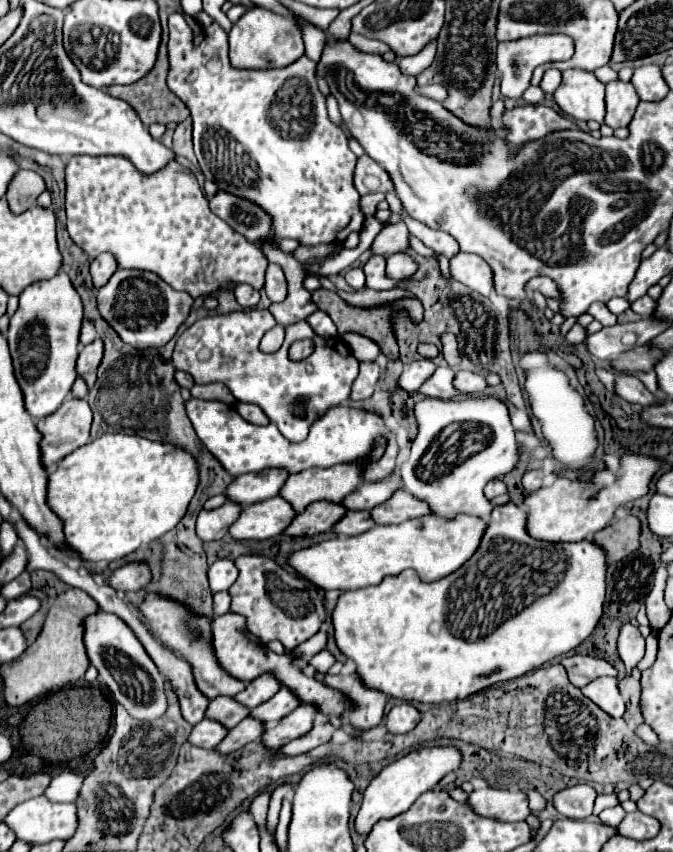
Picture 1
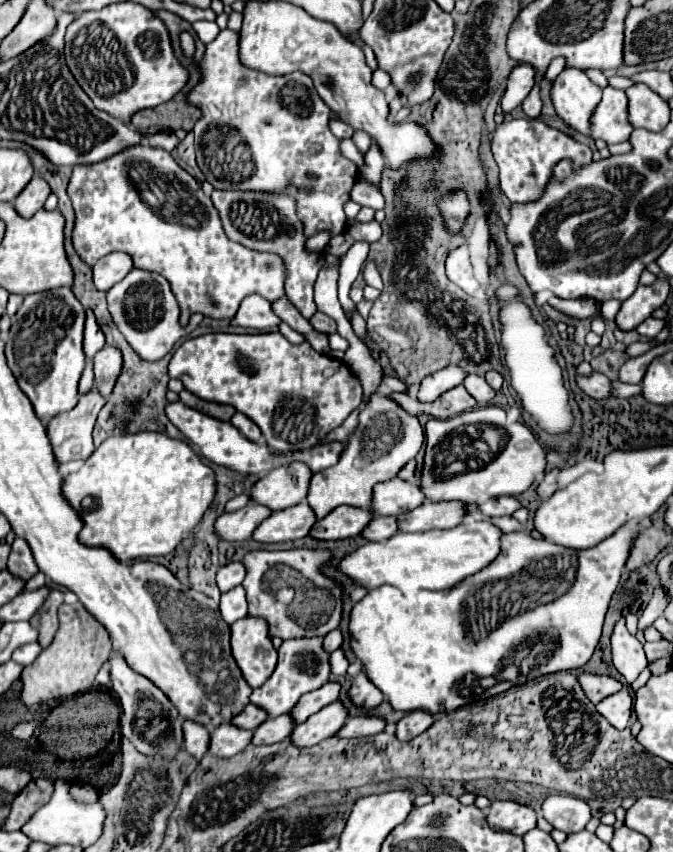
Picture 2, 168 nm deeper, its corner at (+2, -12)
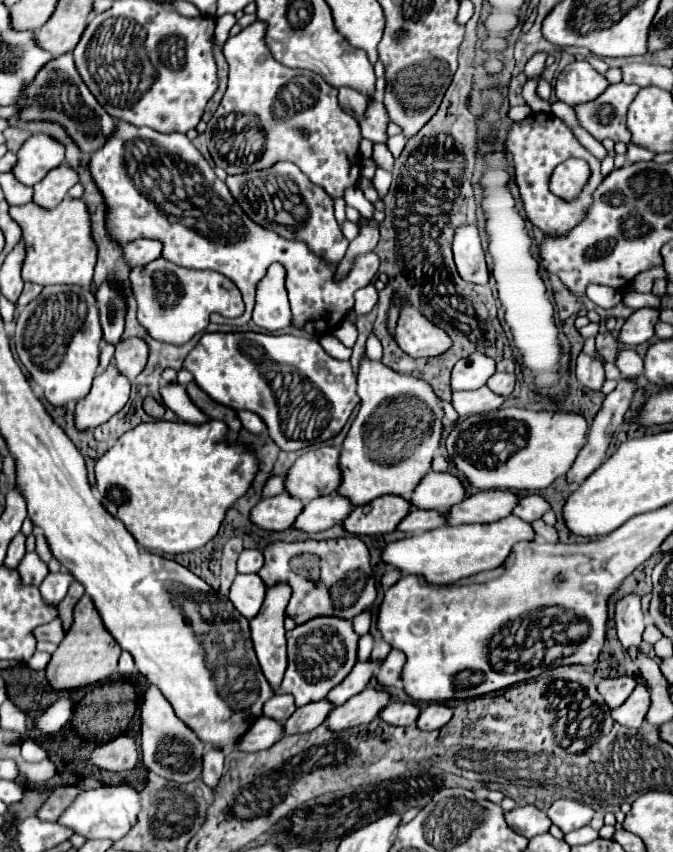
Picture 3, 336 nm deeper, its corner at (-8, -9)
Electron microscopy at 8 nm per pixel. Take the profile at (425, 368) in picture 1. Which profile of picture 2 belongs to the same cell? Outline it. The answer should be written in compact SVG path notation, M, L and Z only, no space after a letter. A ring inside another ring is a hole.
M452 364L452 366L446 366L446 368L442 368L442 370L426 376L426 378L422 380L422 384L420 384L418 392L416 392L416 398L418 398L420 402L432 402L432 400L436 400L440 394L444 394L444 392L452 390L454 386L462 384L466 376L468 376L468 372L466 372L464 368L454 366L454 364Z

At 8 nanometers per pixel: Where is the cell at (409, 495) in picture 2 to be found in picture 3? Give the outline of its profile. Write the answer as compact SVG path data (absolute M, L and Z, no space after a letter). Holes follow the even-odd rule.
M430 471L420 485L412 491L410 499L414 509L448 509L464 499L464 487L452 473Z

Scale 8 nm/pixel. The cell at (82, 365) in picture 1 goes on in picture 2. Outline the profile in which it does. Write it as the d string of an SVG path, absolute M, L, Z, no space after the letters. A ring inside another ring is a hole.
M104 346L94 356L94 374L96 374L94 384L108 398L114 390L118 376L122 374L122 352L114 346Z

